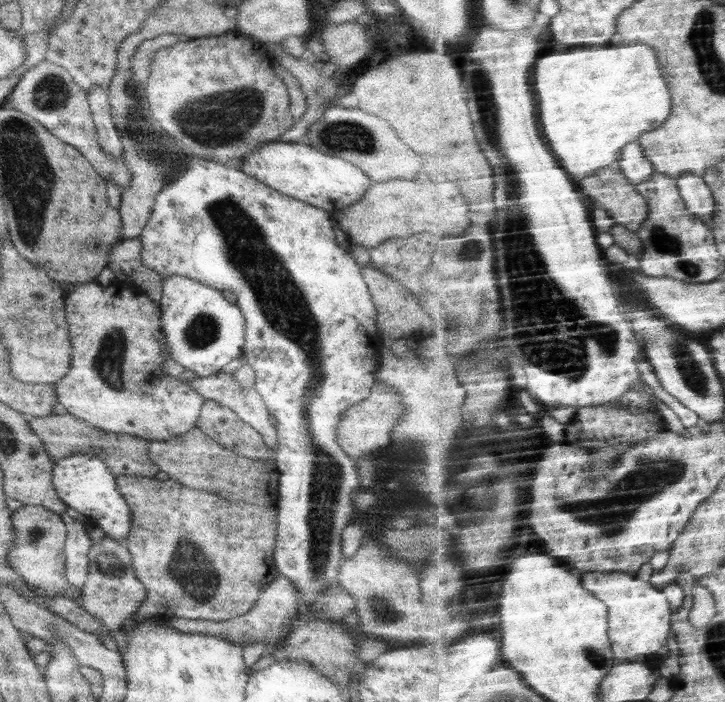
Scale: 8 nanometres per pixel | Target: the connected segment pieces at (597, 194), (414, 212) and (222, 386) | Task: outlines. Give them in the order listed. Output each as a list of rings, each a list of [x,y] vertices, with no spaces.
[[[616,166],[596,171],[592,178],[582,182],[582,188],[592,201],[602,204],[611,213],[617,224],[630,230],[639,232],[644,222],[651,218],[648,197]]]
[[[414,180],[374,184],[358,202],[344,207],[335,213],[335,217],[342,231],[348,235],[352,246],[359,244],[368,252],[384,239],[402,238],[411,233],[466,234],[468,228],[472,226],[472,208],[462,190],[452,190],[452,186],[428,186],[428,182],[414,182]]]
[[[222,370],[207,377],[192,378],[188,383],[204,400],[213,400],[232,409],[240,419],[260,433],[264,444],[272,452],[276,452],[276,422],[262,402],[256,386],[240,388],[232,374]]]

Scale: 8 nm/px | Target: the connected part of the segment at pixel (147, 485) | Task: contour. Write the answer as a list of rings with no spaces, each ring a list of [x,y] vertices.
[[[166,472],[156,473],[155,477],[141,477],[138,475],[120,475],[116,477],[116,484],[120,494],[124,497],[124,502],[128,503],[131,509],[131,529],[126,538],[125,545],[131,555],[133,561],[133,568],[135,576],[144,584],[147,594],[146,599],[142,600],[142,606],[138,608],[138,612],[126,622],[125,627],[132,627],[135,622],[145,620],[145,618],[162,618],[168,620],[174,617],[186,618],[188,620],[214,620],[215,622],[223,622],[236,616],[248,612],[250,607],[254,605],[256,599],[259,599],[260,594],[269,586],[268,582],[273,581],[272,574],[276,576],[278,573],[273,564],[273,553],[276,549],[276,533],[278,533],[278,522],[276,522],[276,515],[278,515],[278,504],[272,504],[268,508],[264,506],[244,503],[244,502],[228,502],[212,492],[206,490],[192,490],[180,484],[177,480],[170,479]]]

